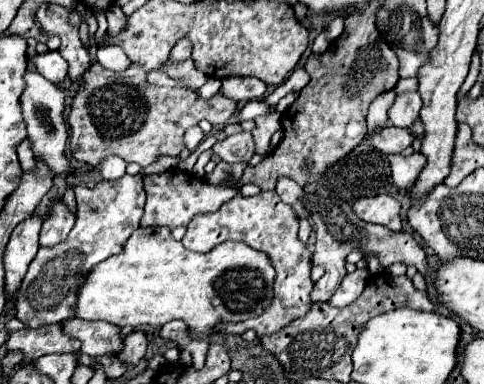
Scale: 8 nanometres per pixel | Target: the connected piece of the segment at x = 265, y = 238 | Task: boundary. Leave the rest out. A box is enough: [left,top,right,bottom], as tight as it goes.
[182,191,312,337]

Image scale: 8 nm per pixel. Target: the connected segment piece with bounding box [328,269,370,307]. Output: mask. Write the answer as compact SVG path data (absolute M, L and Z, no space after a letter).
M356 269L354 273L348 273L348 275L342 279L338 291L332 295L332 299L330 299L328 303L330 303L332 307L346 307L346 305L350 305L350 303L362 293L368 275L370 275L370 273L368 273L366 269Z

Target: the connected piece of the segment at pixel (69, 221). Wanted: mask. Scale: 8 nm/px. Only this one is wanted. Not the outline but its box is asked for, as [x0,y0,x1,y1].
[40,199,76,247]

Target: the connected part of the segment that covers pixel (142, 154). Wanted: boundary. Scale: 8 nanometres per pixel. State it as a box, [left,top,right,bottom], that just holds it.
[68,60,238,167]

